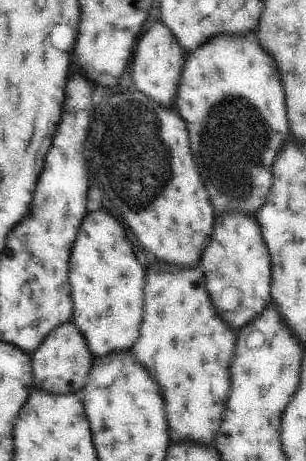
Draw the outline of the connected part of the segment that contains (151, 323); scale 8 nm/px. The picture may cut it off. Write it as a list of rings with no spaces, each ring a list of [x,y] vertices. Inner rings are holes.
[[[158,261],[148,267],[144,319],[134,351],[136,359],[150,371],[164,393],[166,417],[174,441],[190,439],[208,445],[216,437],[230,393],[228,367],[234,345],[236,331],[214,311],[200,267],[180,269]]]

